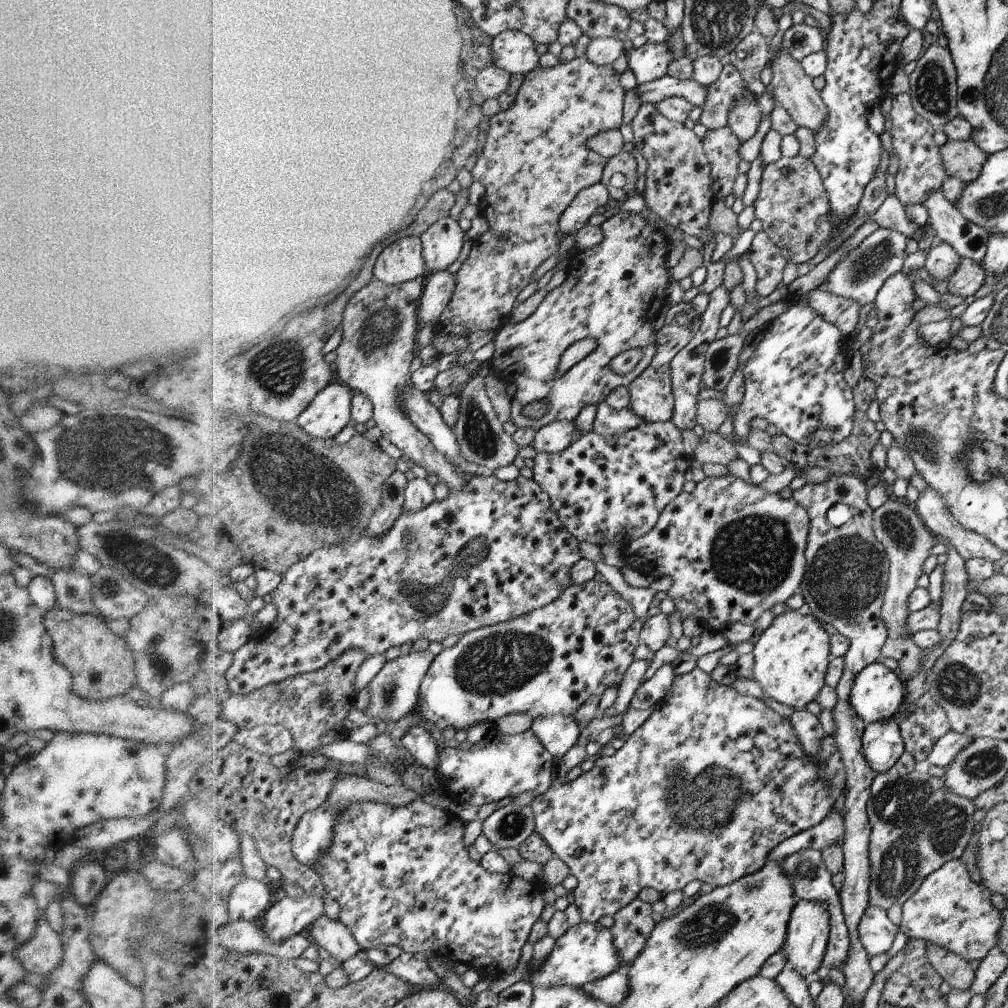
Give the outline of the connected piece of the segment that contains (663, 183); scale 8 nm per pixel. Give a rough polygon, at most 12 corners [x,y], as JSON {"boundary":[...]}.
{"boundary":[[641,104],[646,205],[703,243],[711,163],[684,123]]}

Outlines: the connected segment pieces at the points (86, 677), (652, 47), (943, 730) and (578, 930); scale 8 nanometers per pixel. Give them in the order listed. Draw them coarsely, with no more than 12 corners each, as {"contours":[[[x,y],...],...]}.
{"contours":[[[58,602],[43,613],[72,692],[102,702],[135,685],[106,620]],[[666,42],[627,44],[638,85],[662,78],[672,62]],[[930,693],[912,719],[936,742],[950,731],[946,712]],[[570,927],[546,962],[535,986],[584,986],[625,971],[612,931]]]}

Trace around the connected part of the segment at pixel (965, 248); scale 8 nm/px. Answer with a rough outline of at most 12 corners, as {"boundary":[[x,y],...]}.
{"boundary":[[934,190],[923,203],[936,241],[983,264],[989,232]]}

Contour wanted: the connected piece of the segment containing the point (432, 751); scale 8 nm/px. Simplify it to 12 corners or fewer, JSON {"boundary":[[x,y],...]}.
{"boundary":[[424,726],[402,742],[420,764],[439,771],[440,744]]}

